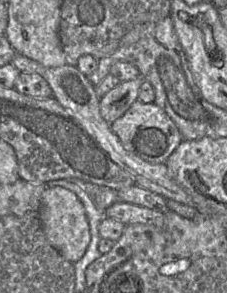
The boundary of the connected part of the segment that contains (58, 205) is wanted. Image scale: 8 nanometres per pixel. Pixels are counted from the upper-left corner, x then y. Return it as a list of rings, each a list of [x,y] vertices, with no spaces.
[[[60,186],[47,187],[43,192],[40,219],[48,242],[71,263],[85,254],[90,243],[89,223],[80,199],[70,190]]]

